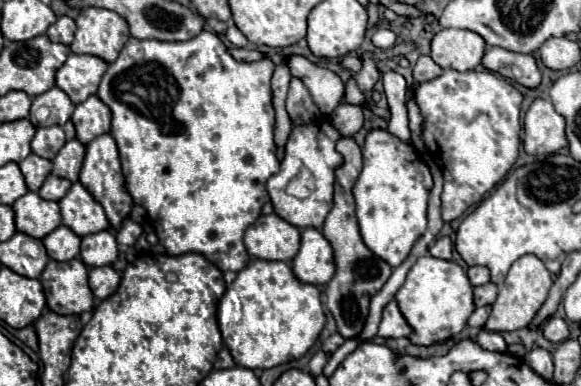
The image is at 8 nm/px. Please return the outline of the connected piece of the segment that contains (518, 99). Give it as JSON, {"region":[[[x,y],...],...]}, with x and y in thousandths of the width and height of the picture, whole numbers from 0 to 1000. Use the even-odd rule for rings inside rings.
{"region":[[[762,181],[756,202],[718,228],[714,259],[731,306],[728,363],[749,399],[756,435],[762,435],[762,575],[780,575],[807,534],[824,528],[883,435],[893,399],[900,244],[842,181]]]}

